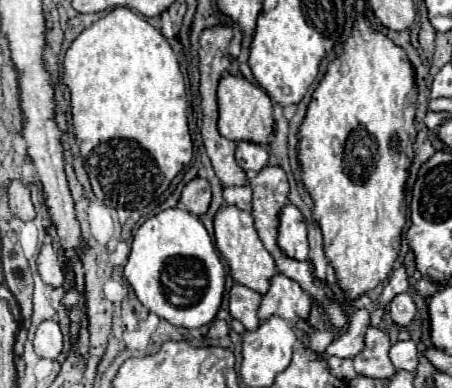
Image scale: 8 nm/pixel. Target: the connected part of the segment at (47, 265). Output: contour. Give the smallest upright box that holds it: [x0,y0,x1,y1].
[38,243,64,287]

